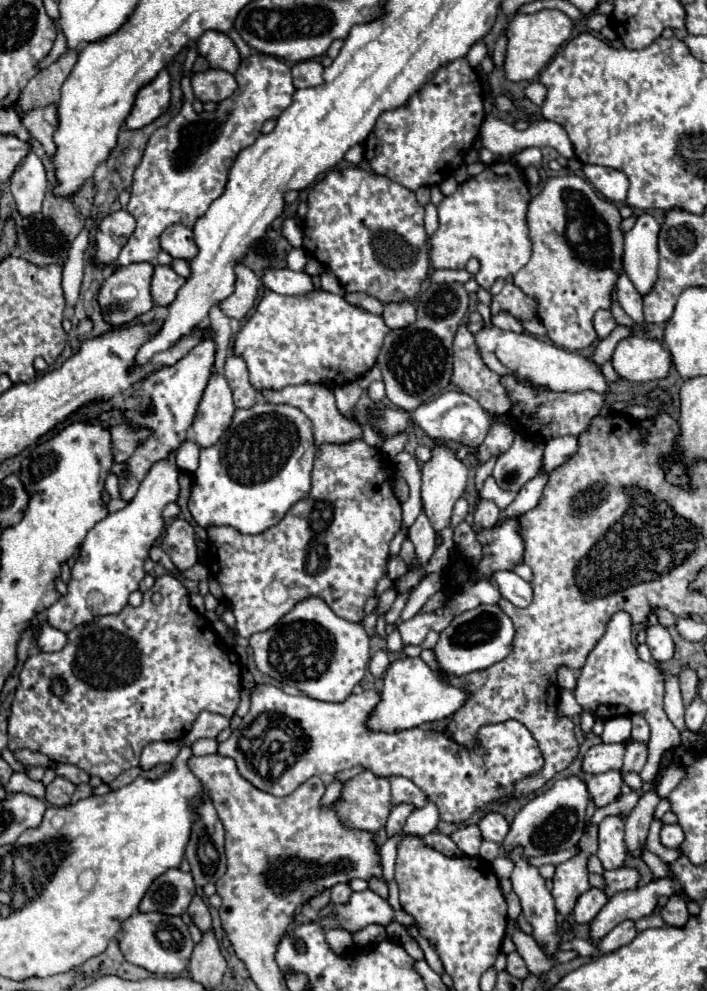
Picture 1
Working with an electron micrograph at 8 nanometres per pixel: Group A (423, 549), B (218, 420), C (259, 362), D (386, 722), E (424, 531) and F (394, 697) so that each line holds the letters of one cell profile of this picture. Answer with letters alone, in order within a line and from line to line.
A E
B
C
D F

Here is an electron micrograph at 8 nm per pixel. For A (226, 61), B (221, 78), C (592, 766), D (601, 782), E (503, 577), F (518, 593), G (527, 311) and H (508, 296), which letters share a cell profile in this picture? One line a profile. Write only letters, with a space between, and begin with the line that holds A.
A
B
C
D
E F
G H

